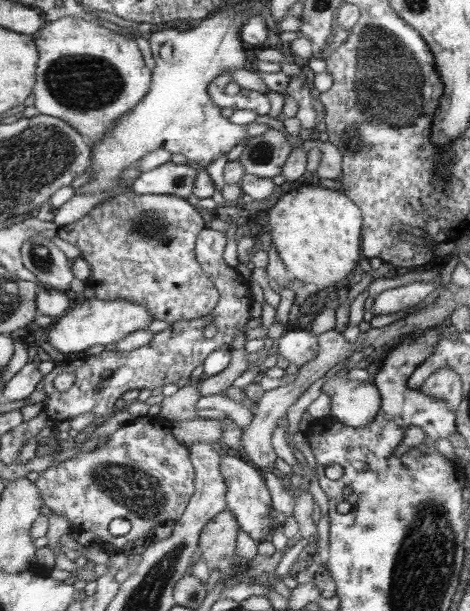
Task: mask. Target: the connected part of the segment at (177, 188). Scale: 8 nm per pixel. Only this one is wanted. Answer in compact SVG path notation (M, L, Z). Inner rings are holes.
M171 160L153 170L142 172L131 188L142 195L170 195L187 199L194 193L194 179L198 170L190 164L176 164Z

